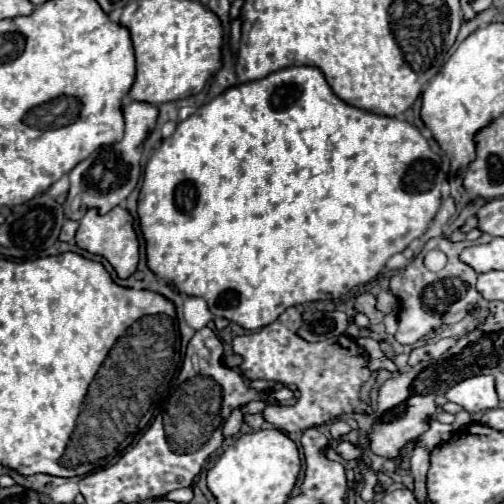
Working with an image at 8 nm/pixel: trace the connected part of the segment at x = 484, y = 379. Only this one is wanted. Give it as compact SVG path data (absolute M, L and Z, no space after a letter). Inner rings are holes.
M475 375L475 377L463 379L461 383L453 385L445 393L445 397L447 401L461 405L469 413L489 411L493 407L499 407L493 375Z

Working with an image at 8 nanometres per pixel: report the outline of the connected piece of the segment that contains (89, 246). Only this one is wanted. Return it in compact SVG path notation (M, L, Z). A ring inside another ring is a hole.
M115 207L107 215L99 215L95 209L87 211L85 217L79 221L75 241L81 249L89 251L91 255L105 257L111 263L111 267L115 269L119 279L131 277L137 269L139 243L137 243L137 235L135 235L135 229L133 229L133 217L123 207Z

